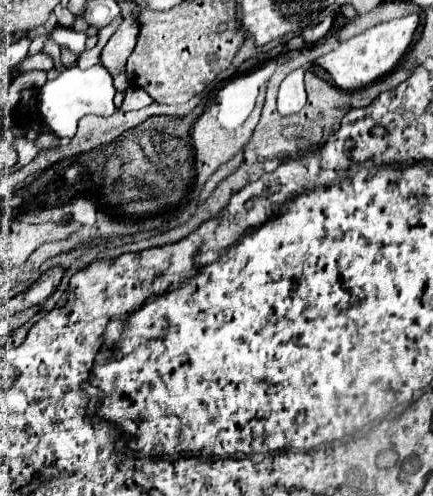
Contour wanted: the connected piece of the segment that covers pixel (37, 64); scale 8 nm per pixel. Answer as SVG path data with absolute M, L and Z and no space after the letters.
M36 54L36 56L30 56L26 58L22 64L20 64L20 72L28 72L28 70L52 70L54 68L54 60L48 56L48 54Z

